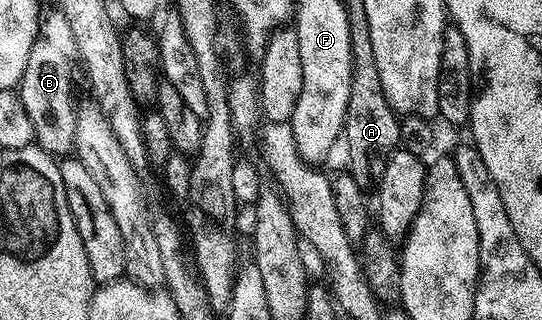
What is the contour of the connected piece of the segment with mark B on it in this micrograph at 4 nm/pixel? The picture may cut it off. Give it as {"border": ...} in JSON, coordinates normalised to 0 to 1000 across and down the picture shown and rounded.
{"border":[[[103,66],[103,72],[90,75],[89,84],[85,75],[77,88],[76,109],[77,116],[66,122],[61,153],[54,166],[54,191],[46,203],[46,228],[42,247],[35,256],[31,294],[39,328],[46,334],[48,353],[57,369],[63,444],[89,484],[116,491],[129,475],[124,472],[129,459],[133,469],[138,447],[138,400],[142,394],[142,369],[138,372],[138,209],[142,222],[142,163],[135,103],[120,69]]]}

